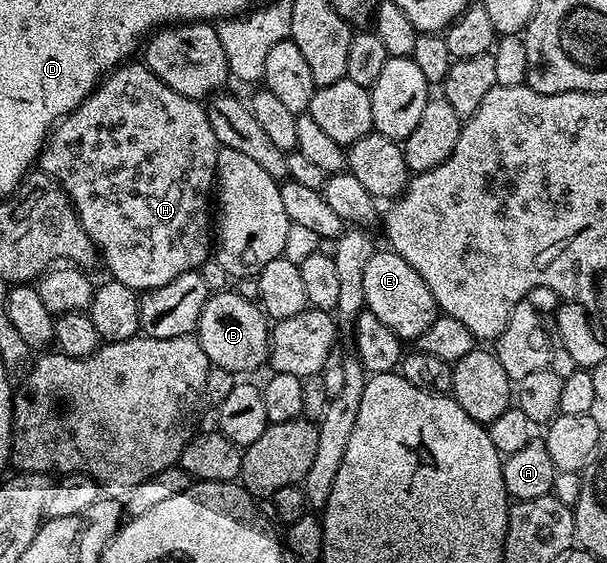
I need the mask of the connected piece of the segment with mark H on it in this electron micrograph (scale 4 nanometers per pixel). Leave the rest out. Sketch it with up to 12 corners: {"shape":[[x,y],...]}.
{"shape":[[111,69],[48,133],[111,279],[210,259],[201,101]]}

